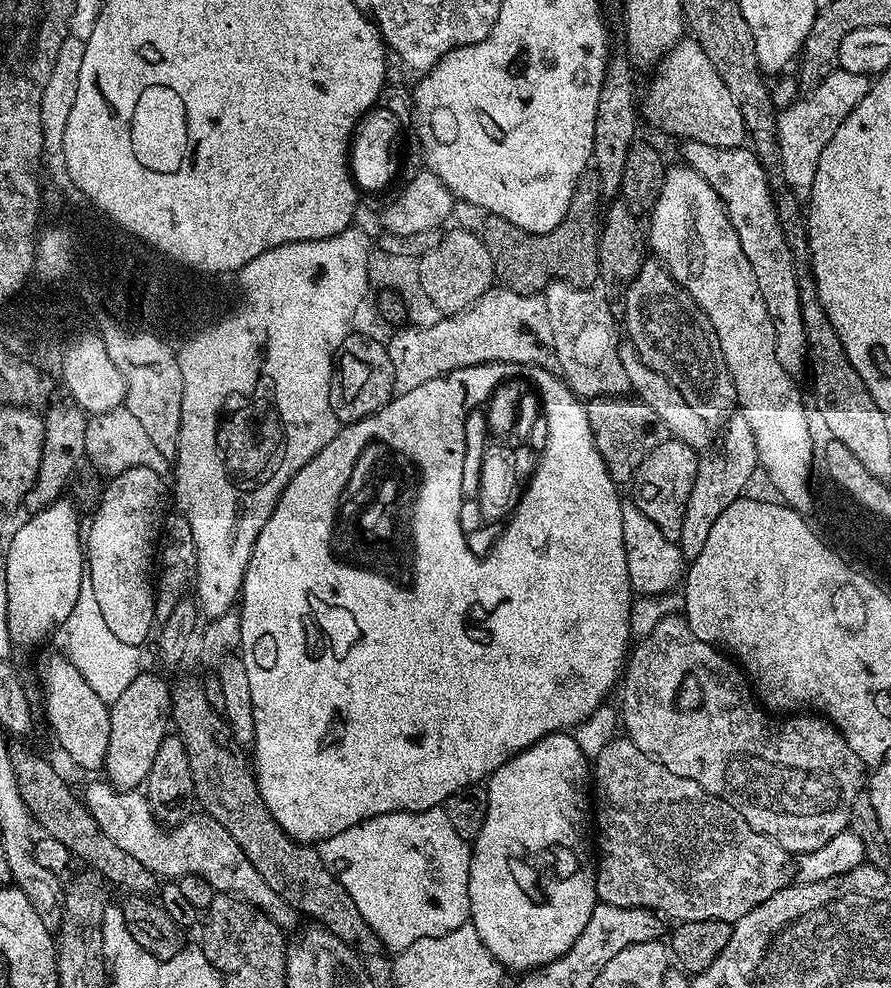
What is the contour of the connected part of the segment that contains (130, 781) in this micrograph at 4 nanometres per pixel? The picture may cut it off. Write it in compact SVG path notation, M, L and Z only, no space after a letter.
M141 671L128 686L123 694L119 696L109 707L109 740L107 752L104 758L103 771L106 772L107 781L113 787L125 790L134 790L141 787L149 776L150 767L153 766L154 757L158 752L158 747L164 741L168 715L171 707L171 687L168 682L164 682L154 674L148 674L148 671Z

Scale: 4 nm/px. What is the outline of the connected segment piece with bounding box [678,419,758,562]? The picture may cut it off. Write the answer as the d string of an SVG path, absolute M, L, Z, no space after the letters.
M739 419L727 421L728 429L724 432L724 456L708 456L699 461L696 465L696 481L692 483L690 498L686 502L686 518L682 518L682 534L678 541L680 554L685 561L691 562L698 554L702 554L702 546L706 546L706 537L710 534L718 514L726 510L735 500L741 499L744 487L752 476L752 471L757 471L758 461L756 458L756 447L754 446L753 435L750 434L750 426L746 426Z

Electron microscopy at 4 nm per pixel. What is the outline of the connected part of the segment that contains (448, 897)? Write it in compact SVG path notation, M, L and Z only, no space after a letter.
M443 807L427 808L421 812L387 812L381 816L375 816L369 820L358 822L358 826L350 826L350 830L342 830L342 834L334 834L323 841L318 848L320 856L324 859L324 867L331 870L332 875L350 894L354 906L358 906L358 914L366 918L370 930L378 934L381 945L385 949L399 950L418 942L418 938L434 938L441 936L450 930L458 930L458 926L469 923L470 920L470 862L472 861L472 850L469 841L458 838L458 833L454 831L454 826L450 826L450 818L446 818Z

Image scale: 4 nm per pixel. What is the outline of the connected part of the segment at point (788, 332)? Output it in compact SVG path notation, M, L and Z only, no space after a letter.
M685 140L682 147L684 147L683 163L698 174L702 174L706 182L710 182L710 186L719 194L724 208L728 211L728 217L742 246L742 254L746 254L746 262L750 262L750 270L754 272L760 297L770 314L770 322L774 328L774 354L778 358L778 366L788 376L796 378L799 372L805 371L808 354L796 282L798 266L794 261L792 249L788 247L782 226L778 222L774 188L768 185L768 172L764 169L767 167L748 146L719 148Z

